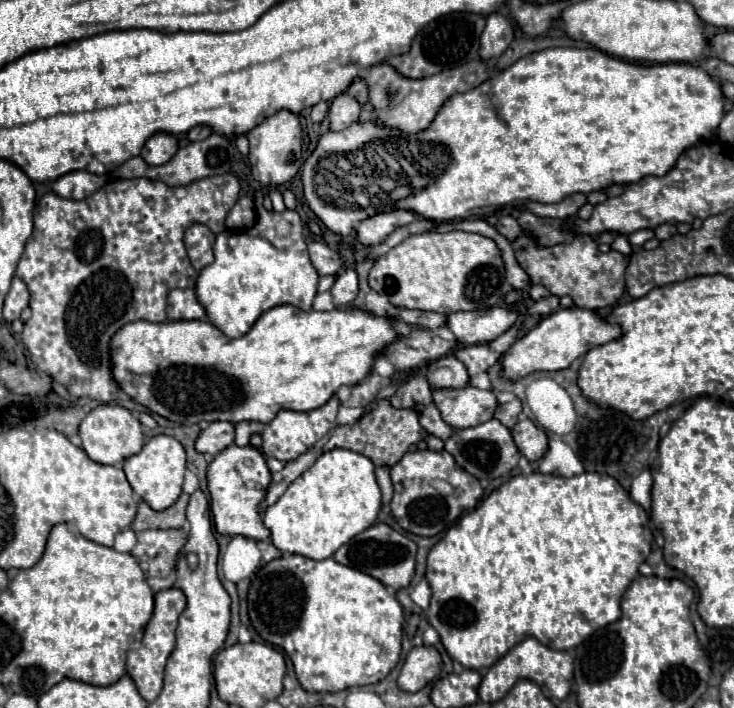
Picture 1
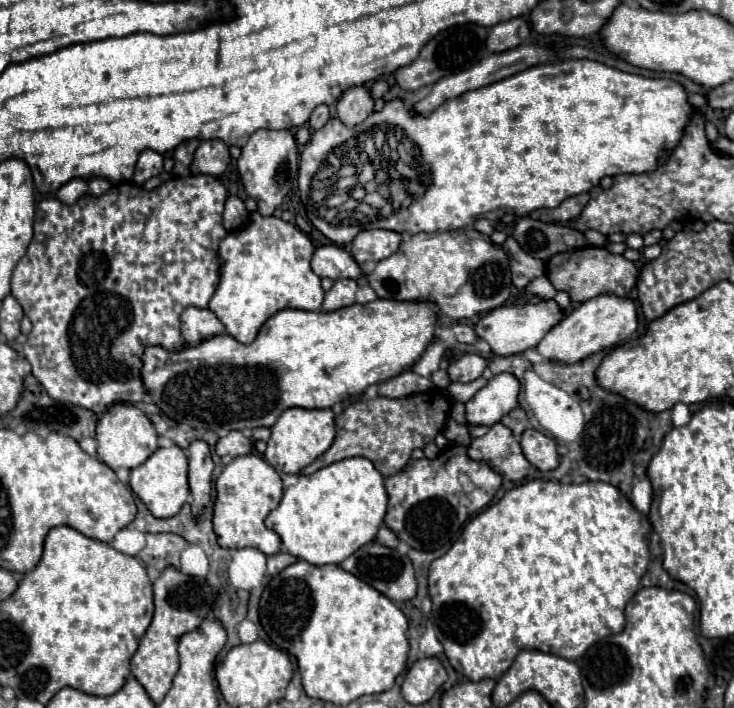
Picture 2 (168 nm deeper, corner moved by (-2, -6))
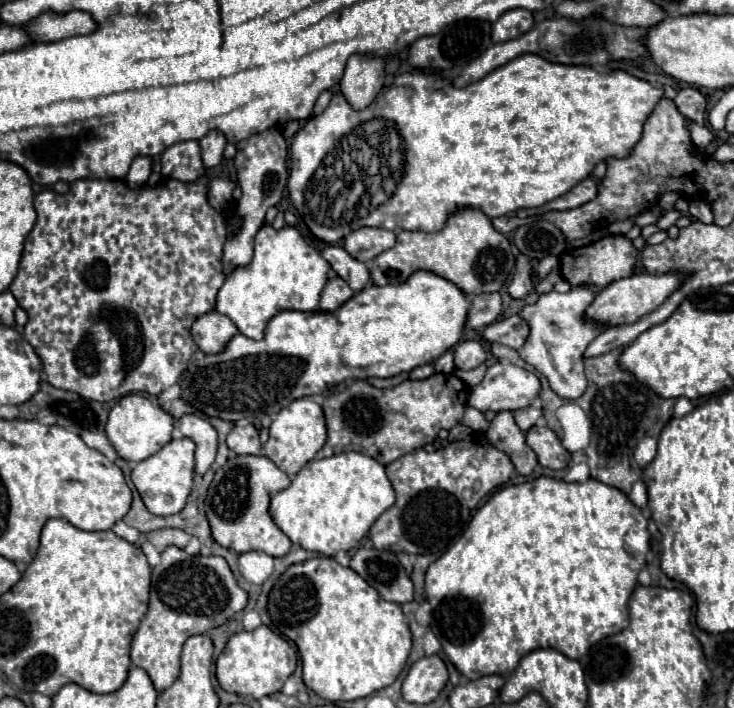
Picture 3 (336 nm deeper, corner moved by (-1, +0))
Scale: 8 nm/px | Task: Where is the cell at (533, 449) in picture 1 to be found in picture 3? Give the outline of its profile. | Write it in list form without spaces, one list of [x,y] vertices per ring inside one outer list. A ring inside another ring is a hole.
[[[533,426],[525,434],[527,446],[537,454],[537,460],[545,468],[561,470],[569,464],[571,454],[561,446],[557,434],[547,426]]]

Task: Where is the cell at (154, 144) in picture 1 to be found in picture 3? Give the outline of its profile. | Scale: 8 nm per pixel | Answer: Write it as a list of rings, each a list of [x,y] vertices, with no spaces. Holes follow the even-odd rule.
[[[137,156],[129,168],[125,182],[129,188],[141,188],[147,182],[149,174],[151,174],[151,158],[149,156]]]

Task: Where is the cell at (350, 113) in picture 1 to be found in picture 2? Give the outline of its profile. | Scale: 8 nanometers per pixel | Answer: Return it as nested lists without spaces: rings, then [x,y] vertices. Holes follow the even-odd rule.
[[[350,86],[338,100],[338,118],[346,124],[346,126],[358,126],[360,122],[364,122],[364,118],[370,116],[370,112],[374,112],[374,98],[370,94],[370,88],[366,86]]]

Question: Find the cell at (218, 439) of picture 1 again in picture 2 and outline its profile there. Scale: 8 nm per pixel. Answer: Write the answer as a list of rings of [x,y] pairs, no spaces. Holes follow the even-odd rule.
[[[230,432],[228,436],[220,438],[216,444],[216,454],[218,456],[242,456],[252,452],[252,440],[244,432]]]

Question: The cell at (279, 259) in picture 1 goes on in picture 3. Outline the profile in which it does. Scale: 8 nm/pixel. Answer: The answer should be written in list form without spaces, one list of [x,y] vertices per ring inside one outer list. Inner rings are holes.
[[[263,224],[255,236],[255,254],[247,266],[235,268],[217,294],[215,310],[233,320],[239,332],[247,338],[261,340],[267,322],[281,310],[311,312],[319,308],[321,290],[327,282],[329,264],[321,254],[307,244],[301,232],[293,226],[275,230]]]

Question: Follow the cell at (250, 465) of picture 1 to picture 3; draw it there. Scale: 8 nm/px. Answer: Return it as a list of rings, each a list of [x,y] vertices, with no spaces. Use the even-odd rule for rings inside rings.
[[[235,456],[229,458],[217,472],[205,498],[205,512],[211,534],[217,544],[235,552],[261,550],[269,556],[285,556],[291,540],[277,528],[269,516],[269,500],[275,492],[289,486],[289,476],[279,470],[267,456]]]

